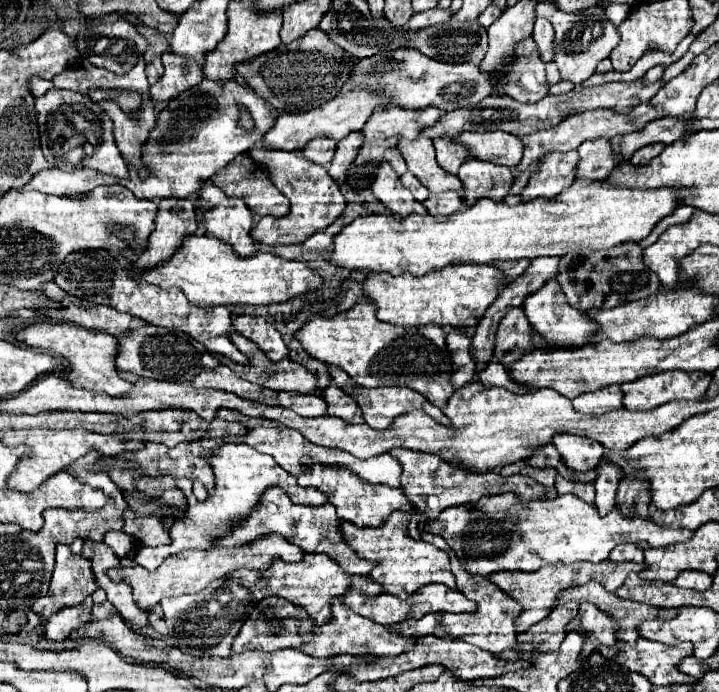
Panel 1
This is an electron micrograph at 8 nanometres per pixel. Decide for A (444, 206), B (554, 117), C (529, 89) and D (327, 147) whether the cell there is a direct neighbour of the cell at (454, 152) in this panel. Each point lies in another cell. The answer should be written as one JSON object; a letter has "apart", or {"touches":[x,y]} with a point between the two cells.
{"A":"apart","B":{"touches":[440,136]},"C":"apart","D":"apart"}

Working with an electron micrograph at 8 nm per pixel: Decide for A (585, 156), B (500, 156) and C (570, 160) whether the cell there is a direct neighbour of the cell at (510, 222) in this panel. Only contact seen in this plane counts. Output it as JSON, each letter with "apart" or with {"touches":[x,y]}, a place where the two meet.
{"A":{"touches":[589,182]},"B":"apart","C":{"touches":[548,197]}}

